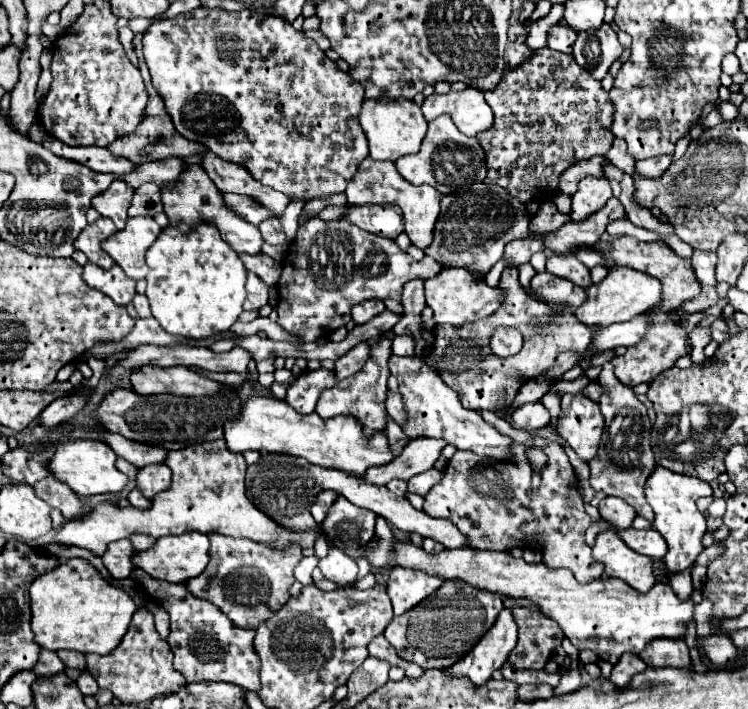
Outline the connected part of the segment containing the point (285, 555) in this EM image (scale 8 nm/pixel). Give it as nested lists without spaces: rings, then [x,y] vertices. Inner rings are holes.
[[[210,532],[210,562],[202,576],[186,580],[186,588],[200,600],[218,606],[234,626],[258,628],[274,612],[278,612],[290,598],[288,588],[294,582],[294,568],[304,558],[302,548],[292,542],[288,548],[278,550],[254,540],[236,540],[218,532]]]

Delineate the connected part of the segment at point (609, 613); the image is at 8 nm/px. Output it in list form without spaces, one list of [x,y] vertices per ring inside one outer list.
[[[377,516],[375,524],[375,535],[380,536],[380,544],[376,550],[372,552],[366,552],[368,560],[378,568],[378,566],[384,566],[388,564],[388,550],[394,546],[396,550],[396,560],[394,564],[398,566],[406,566],[406,568],[424,568],[426,572],[430,574],[438,574],[442,576],[444,580],[450,580],[450,578],[462,578],[464,582],[470,582],[474,588],[482,588],[482,590],[490,590],[490,592],[498,592],[498,594],[504,594],[504,596],[512,596],[512,598],[530,598],[534,600],[540,608],[542,608],[542,614],[546,614],[548,618],[556,620],[560,624],[560,628],[564,630],[566,638],[576,644],[578,650],[592,650],[600,660],[606,660],[610,664],[616,664],[620,660],[620,656],[624,652],[634,652],[634,654],[640,654],[654,638],[672,638],[672,640],[678,640],[686,634],[686,626],[690,622],[696,622],[694,620],[694,600],[688,598],[688,600],[680,600],[674,590],[668,586],[668,584],[656,584],[650,592],[642,594],[634,588],[630,588],[624,580],[618,580],[618,578],[610,578],[610,576],[602,576],[598,580],[592,580],[588,584],[580,584],[570,570],[566,568],[560,568],[560,570],[552,570],[552,568],[546,568],[544,564],[526,564],[524,558],[512,558],[510,552],[482,552],[482,550],[470,550],[470,548],[460,548],[460,550],[442,550],[440,554],[432,556],[432,554],[426,554],[422,548],[414,546],[414,544],[402,544],[394,538],[388,522]]]

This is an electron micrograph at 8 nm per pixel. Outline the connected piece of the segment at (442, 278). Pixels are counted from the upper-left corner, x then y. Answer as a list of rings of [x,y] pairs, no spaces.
[[[452,266],[444,268],[438,276],[426,280],[426,304],[434,310],[436,324],[454,324],[458,328],[458,324],[486,318],[500,308],[506,290],[500,286],[488,286],[484,276],[480,280],[476,278],[478,276],[474,276],[474,272],[470,272],[468,268]]]

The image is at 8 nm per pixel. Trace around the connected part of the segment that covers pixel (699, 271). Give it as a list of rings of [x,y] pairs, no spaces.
[[[694,250],[691,264],[696,278],[701,285],[716,286],[715,269],[717,264],[716,252]]]

